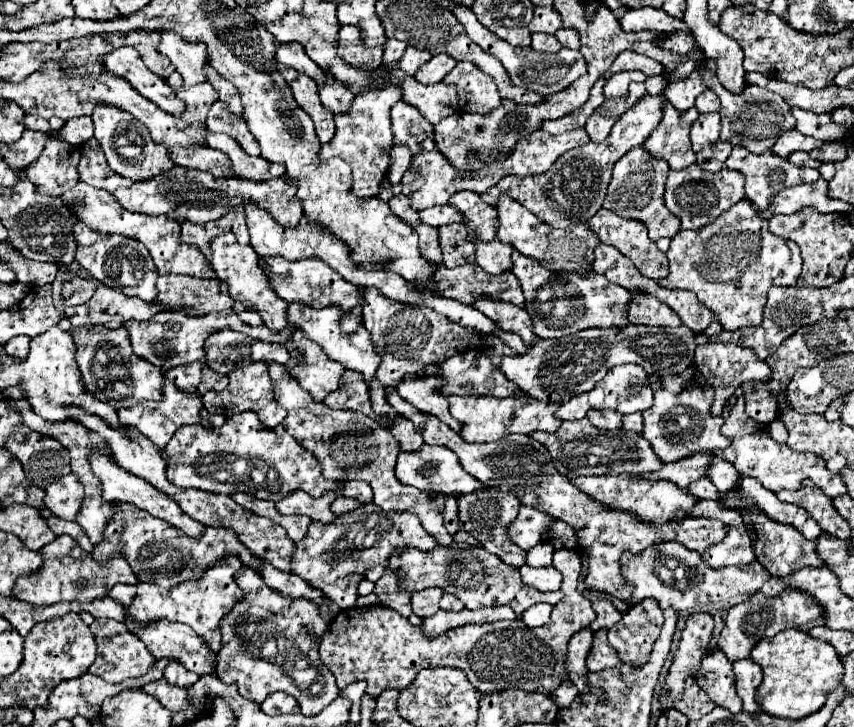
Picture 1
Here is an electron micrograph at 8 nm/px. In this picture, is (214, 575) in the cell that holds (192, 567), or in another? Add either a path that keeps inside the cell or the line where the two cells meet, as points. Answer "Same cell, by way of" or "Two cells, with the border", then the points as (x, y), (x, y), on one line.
Two cells, with the border (173, 587), (179, 582), (199, 579), (203, 572), (218, 559), (232, 554)

